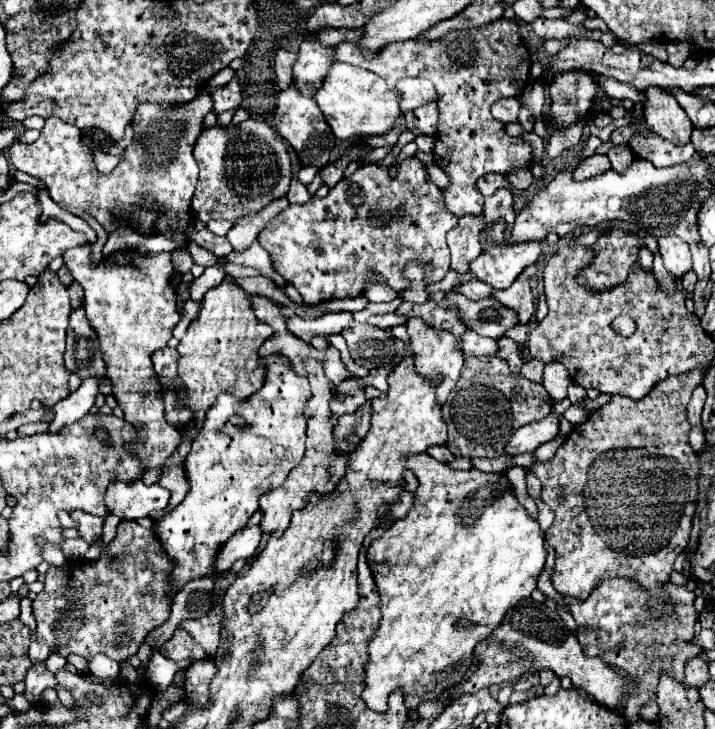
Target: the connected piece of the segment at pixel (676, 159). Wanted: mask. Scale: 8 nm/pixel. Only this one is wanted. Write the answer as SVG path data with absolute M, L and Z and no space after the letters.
M636 122L634 124L636 136L628 142L632 152L640 158L650 160L654 166L672 166L672 164L684 164L688 162L696 152L692 142L686 146L676 146L662 136L656 136L648 130L646 124Z

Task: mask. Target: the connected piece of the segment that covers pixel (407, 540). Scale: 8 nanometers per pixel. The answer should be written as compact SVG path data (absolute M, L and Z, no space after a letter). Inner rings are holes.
M426 452L412 456L412 460L408 458L408 470L412 470L420 482L414 492L414 506L406 518L398 520L370 544L366 556L382 598L382 622L368 646L370 658L366 662L366 688L362 692L368 708L376 712L388 708L388 694L394 688L404 690L408 710L416 708L420 698L440 694L440 686L434 686L426 676L454 664L466 668L472 662L474 646L500 624L506 610L532 594L548 554L538 518L532 518L518 502L504 474L480 472L476 468L458 472L430 458ZM460 618L468 618L474 626L456 628L454 624Z

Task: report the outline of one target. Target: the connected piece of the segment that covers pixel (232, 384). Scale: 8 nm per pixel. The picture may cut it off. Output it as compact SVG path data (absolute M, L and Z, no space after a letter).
M226 276L216 288L206 292L206 296L204 296L204 300L200 304L198 318L190 324L186 336L180 340L180 344L176 348L178 354L180 354L180 358L178 358L178 374L180 374L182 384L188 390L188 406L194 410L194 420L192 422L194 422L196 430L192 432L192 436L196 436L196 432L200 430L200 424L204 420L204 412L214 404L216 396L222 390L232 390L232 394L238 400L244 400L244 398L252 396L264 384L266 366L262 364L262 356L258 354L258 348L270 336L272 336L272 328L256 318L250 294L232 276Z

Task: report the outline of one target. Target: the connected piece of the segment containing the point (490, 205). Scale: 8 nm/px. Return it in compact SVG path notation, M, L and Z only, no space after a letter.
M498 188L496 194L488 196L484 202L485 228L490 225L490 222L496 222L500 218L506 220L506 224L508 224L508 230L504 232L504 240L509 240L510 228L512 228L515 220L515 212L514 194L508 188Z

